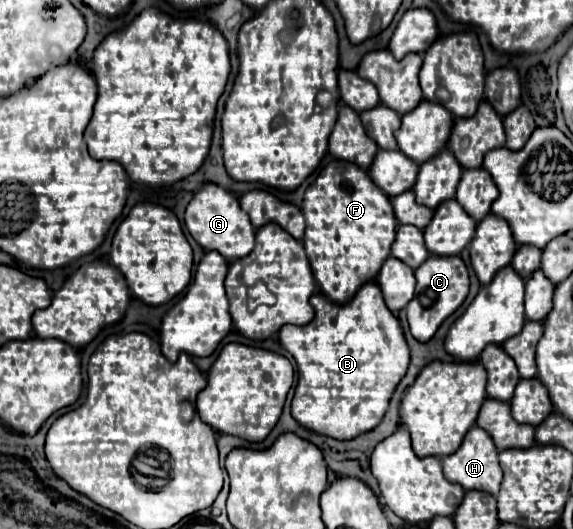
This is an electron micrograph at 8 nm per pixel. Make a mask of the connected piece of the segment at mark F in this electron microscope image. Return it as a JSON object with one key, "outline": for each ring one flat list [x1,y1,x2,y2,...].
{"outline":[[332,160,326,168,322,168,316,182,308,186,301,210,306,218,306,234,302,242,306,248,314,278,318,280,320,288,326,292,326,296,332,302,336,304,350,302,362,284,376,280,384,260,390,256,390,246,394,242,396,226,398,226,390,198,370,180,366,170,344,160]]}

